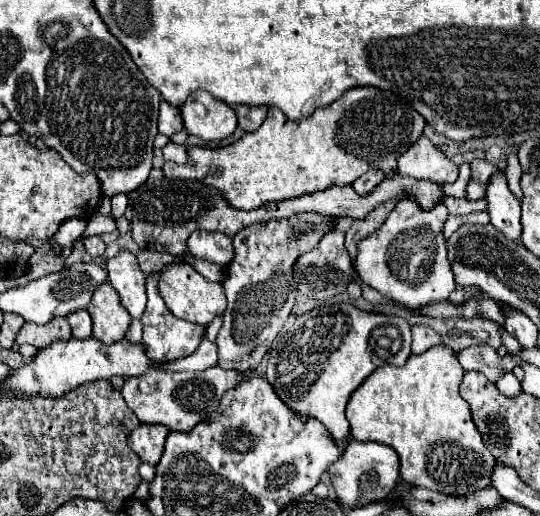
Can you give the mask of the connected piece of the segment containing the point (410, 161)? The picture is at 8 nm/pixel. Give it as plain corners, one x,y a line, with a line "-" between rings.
420,136
420,140
398,158
398,174
436,184
450,184
458,178
458,166
446,158
440,146
426,136

